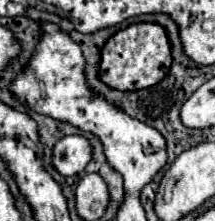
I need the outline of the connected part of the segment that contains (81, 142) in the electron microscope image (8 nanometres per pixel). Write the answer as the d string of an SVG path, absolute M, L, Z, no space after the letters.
M79 134L65 136L55 144L55 150L53 150L53 166L63 176L75 176L83 172L91 158L93 158L93 148L89 140Z

